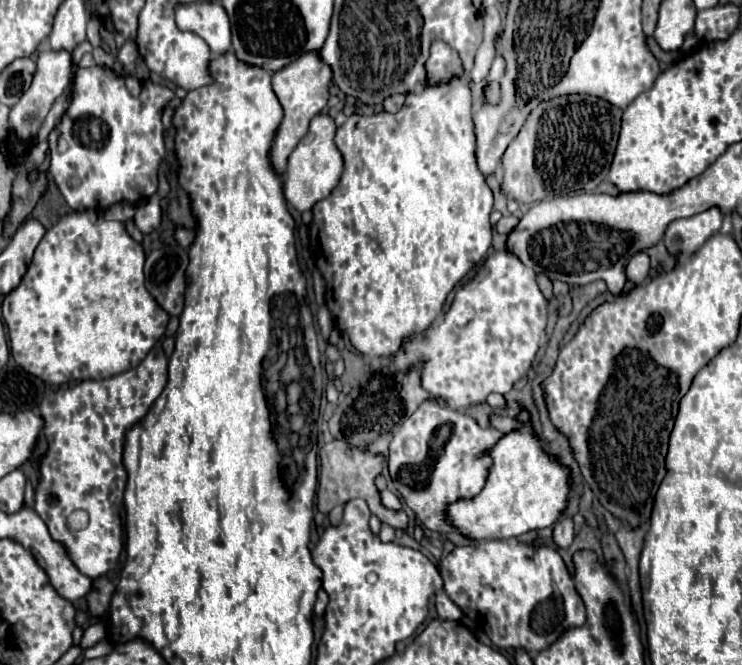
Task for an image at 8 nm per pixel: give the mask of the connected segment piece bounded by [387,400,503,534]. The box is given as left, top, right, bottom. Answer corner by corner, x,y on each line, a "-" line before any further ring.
425,400
399,426
389,444
389,476
425,528
439,534
455,532
455,528
447,522
445,506
451,500
475,496
483,490
487,468
491,466
487,448
491,448
499,436
503,436
499,430
479,428
473,418
431,400

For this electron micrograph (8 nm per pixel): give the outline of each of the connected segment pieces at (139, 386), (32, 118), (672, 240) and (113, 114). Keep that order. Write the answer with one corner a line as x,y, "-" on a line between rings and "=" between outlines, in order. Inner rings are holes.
157,344
149,352
147,360
143,360
135,370
127,370
107,380
83,380
69,388
59,388
57,392
51,392
39,408
39,416
43,418
43,432
49,448
39,464
41,478
35,490
33,510
41,516
41,520
51,530
51,538
63,544
63,548
67,550
67,556
77,566
77,570
89,578
99,578
107,574
107,570
115,568
119,554
124,548
124,528
119,516
125,482
127,482
127,472
121,462
123,432
127,432
131,424
137,424
147,414
147,408
151,408
159,392
163,392
163,384
167,384
167,356
163,348
-
73,510
85,510
89,514
89,526
81,532
71,532
65,524
65,518
=
43,48
39,50
39,58
37,58
37,68
33,74
33,82
29,86
29,90
21,96
19,104
11,108
9,112
9,130
13,130
19,138
29,138
33,134
37,134
41,122
45,120
45,116
49,114
53,102
63,94
63,90
69,84
69,74
71,74
71,54
67,50
51,50
51,48
=
719,208
695,214
691,218
675,220
665,232
665,246
669,254
693,254
709,236
713,236
723,222
=
91,66
79,68
73,82
73,92
69,106
63,114
61,126
57,126
49,134
49,152
51,164
49,174
57,182
61,194
73,210
107,210
111,204
127,200
131,204
139,204
141,198
149,198
157,190
157,168
161,158
165,156
163,144
163,124
161,124
161,108
173,98
173,90
153,84
151,80
143,84
141,98
133,98
121,74
111,68

